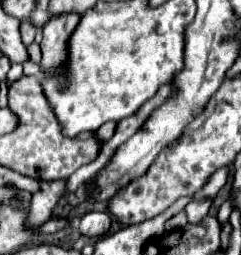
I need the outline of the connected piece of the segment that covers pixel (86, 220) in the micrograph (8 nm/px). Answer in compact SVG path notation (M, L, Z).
M102 211L84 213L80 221L80 233L86 237L104 237L110 231L110 215Z

